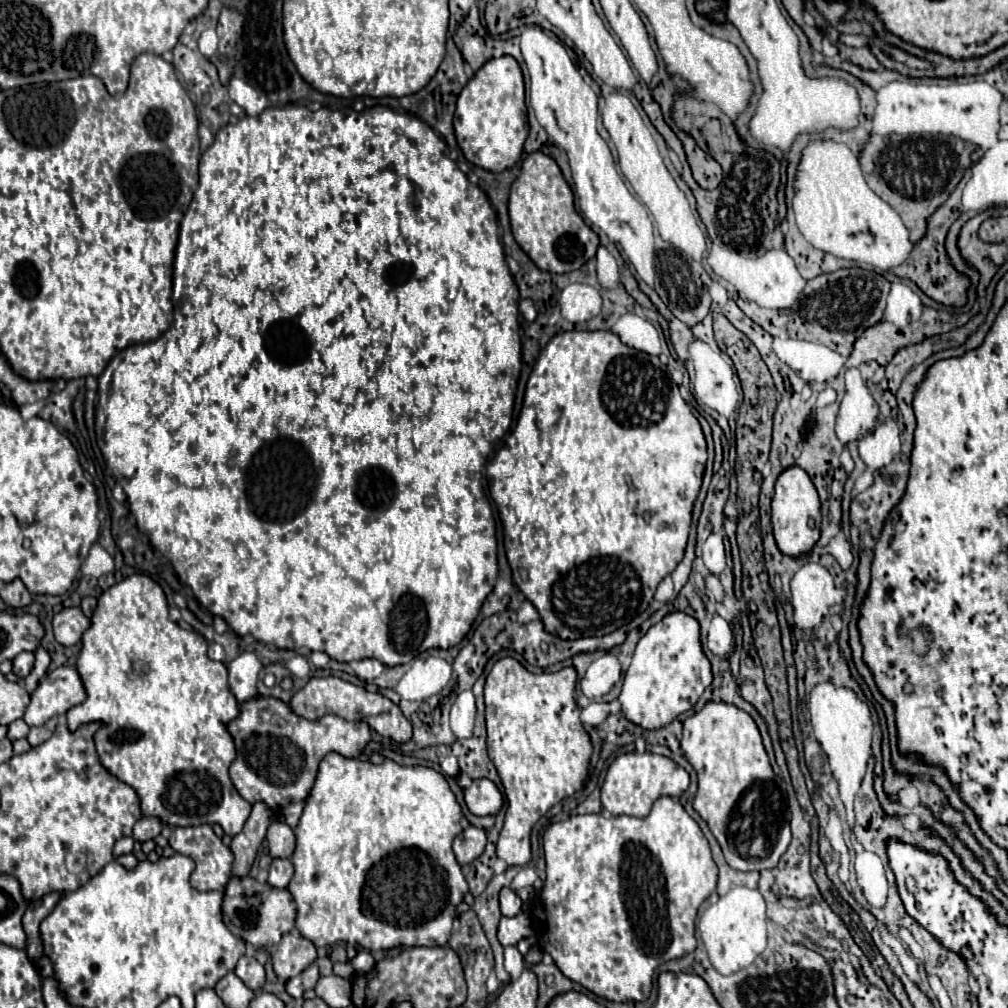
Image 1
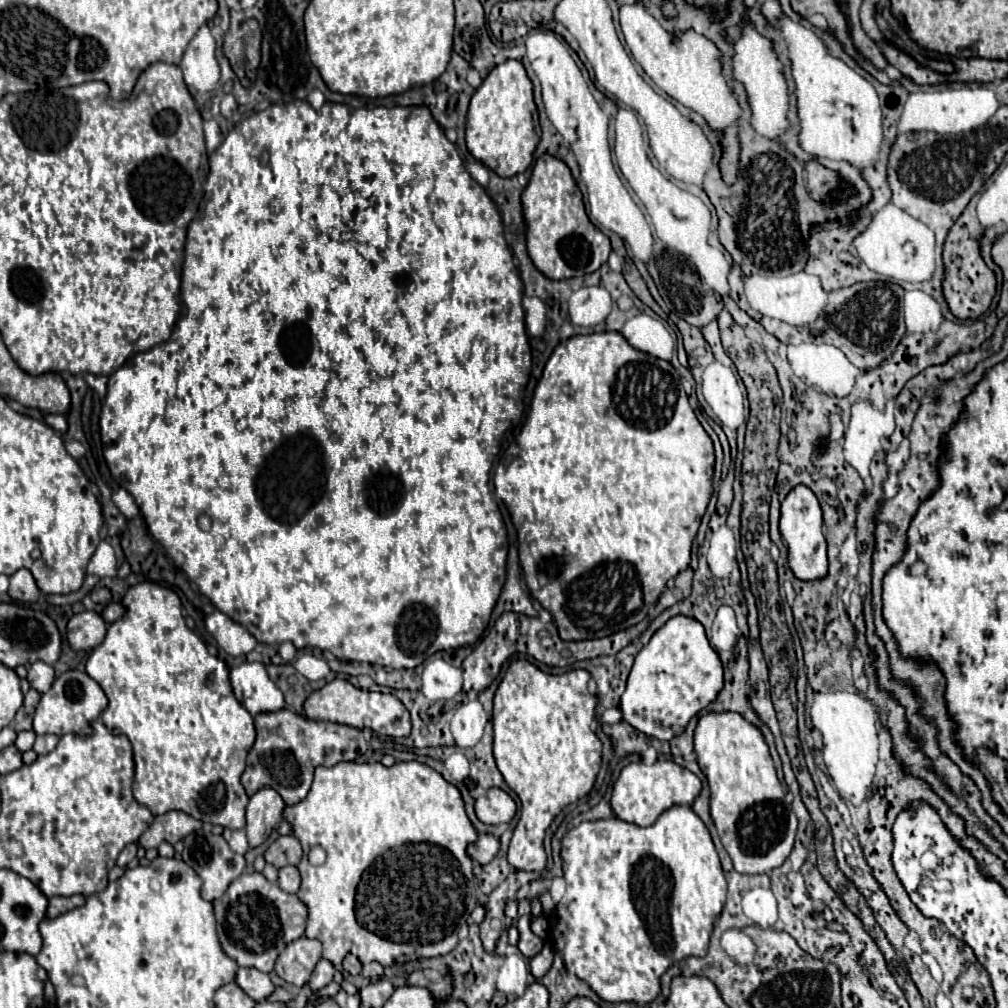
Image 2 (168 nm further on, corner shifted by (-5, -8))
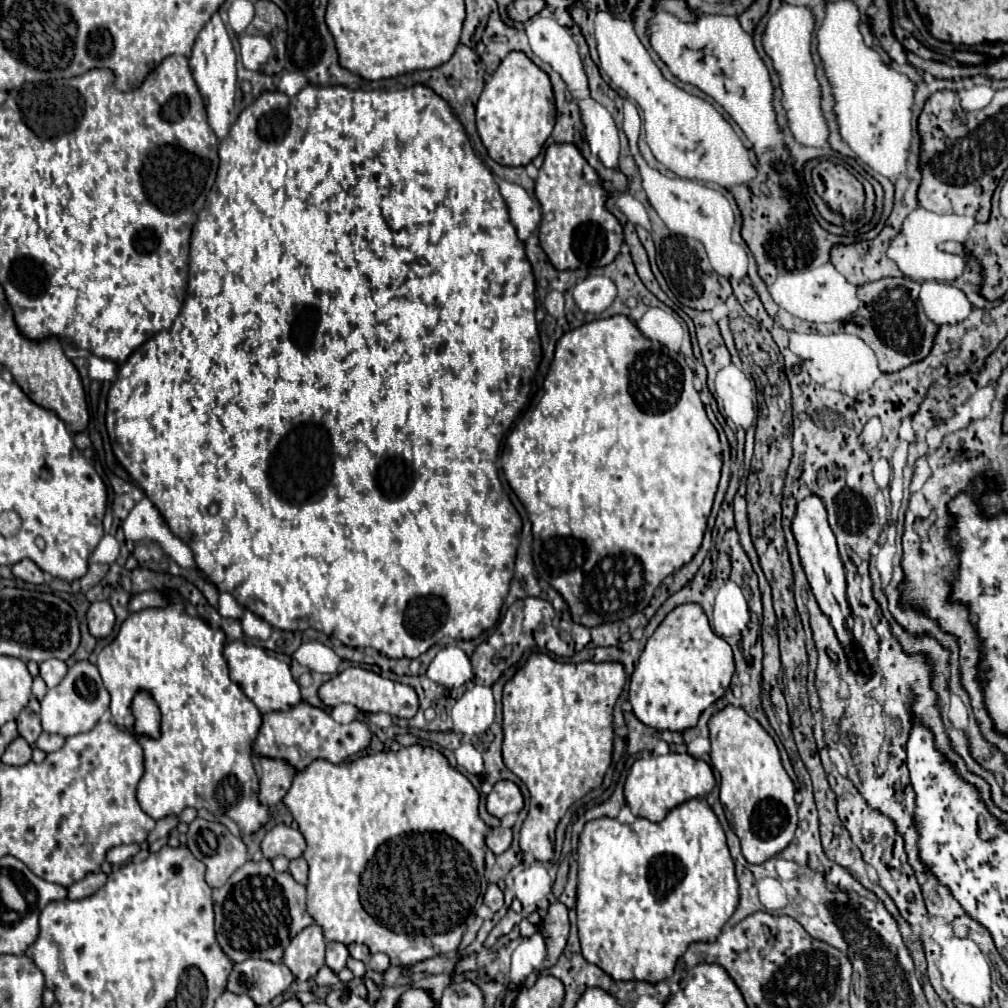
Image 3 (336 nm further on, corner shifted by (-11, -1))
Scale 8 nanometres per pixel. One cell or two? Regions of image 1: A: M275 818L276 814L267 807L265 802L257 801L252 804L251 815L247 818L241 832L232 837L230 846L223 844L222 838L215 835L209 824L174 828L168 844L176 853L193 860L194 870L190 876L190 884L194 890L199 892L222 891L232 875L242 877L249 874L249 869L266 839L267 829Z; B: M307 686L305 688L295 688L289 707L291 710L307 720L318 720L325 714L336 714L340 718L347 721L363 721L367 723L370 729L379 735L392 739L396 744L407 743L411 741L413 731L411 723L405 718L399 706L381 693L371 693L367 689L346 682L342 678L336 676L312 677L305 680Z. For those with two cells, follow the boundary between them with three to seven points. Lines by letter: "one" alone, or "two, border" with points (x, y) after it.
A: two, border (227, 847), (233, 854), (232, 874)
B: one

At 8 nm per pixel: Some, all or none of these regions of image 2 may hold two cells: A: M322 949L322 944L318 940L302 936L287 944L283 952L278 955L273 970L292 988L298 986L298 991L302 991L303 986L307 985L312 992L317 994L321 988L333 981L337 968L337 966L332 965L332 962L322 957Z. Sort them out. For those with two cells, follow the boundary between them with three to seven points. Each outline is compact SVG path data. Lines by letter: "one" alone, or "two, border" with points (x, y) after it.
A: two, border (323, 957), (311, 971), (307, 984)

